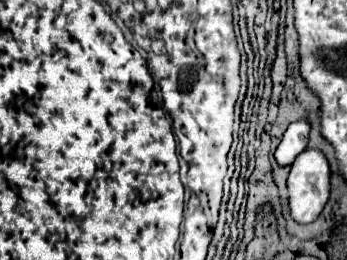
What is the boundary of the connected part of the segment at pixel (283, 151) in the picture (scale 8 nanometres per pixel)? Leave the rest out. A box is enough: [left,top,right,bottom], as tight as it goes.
[274,120,310,166]

